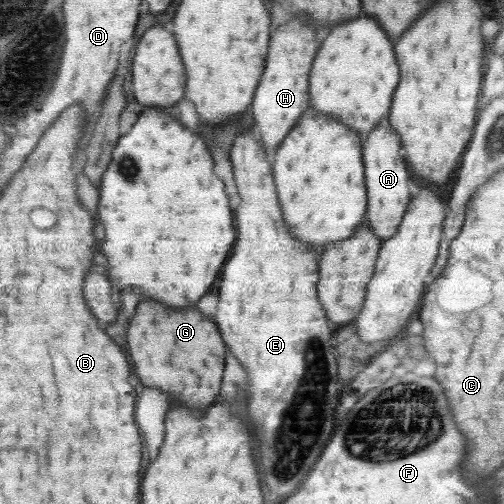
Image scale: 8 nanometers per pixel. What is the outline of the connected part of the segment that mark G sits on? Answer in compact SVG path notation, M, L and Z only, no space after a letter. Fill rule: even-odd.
M144 300L138 304L136 314L128 324L128 350L136 366L136 376L148 388L158 388L168 392L170 405L178 402L182 408L206 410L212 406L220 392L222 372L224 372L224 342L216 326L204 320L196 308L188 310L168 310L162 303ZM206 402L206 404L188 404Z

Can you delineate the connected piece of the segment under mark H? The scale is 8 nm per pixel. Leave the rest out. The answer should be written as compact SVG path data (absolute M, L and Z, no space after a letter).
M304 18L280 26L274 36L270 36L265 69L251 102L255 131L270 157L278 150L286 134L298 124L302 114L311 108L309 78L319 46L312 24Z

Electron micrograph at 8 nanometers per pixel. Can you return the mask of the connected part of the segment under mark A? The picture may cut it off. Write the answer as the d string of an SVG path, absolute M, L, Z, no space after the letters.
M386 118L378 122L361 148L368 195L364 219L370 224L368 227L374 232L373 234L382 242L397 234L402 216L406 214L408 203L413 198L414 183L401 150L400 136L392 130L389 119L386 120Z

